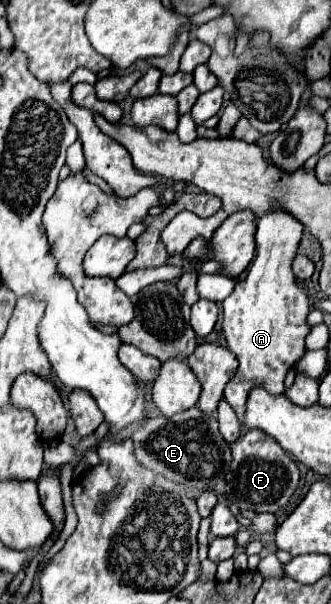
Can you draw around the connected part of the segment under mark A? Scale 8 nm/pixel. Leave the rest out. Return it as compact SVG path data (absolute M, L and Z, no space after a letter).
M276 207L270 209L270 213L258 221L256 259L252 261L250 271L222 301L222 331L228 349L240 363L234 377L226 383L224 399L232 405L240 423L244 423L250 389L264 387L272 395L282 395L286 373L300 361L306 351L304 337L310 333L306 325L310 303L308 295L296 283L292 273L292 259L296 255L302 229L302 223L298 223L298 219L294 219L294 215L288 211Z

